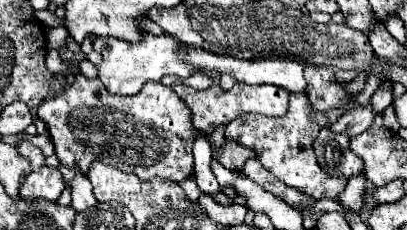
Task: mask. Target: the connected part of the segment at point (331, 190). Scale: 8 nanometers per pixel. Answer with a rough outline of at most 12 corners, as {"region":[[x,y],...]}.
{"region":[[304,93],[284,117],[246,113],[226,137],[288,187],[334,199],[346,179],[316,163],[320,125]]}

